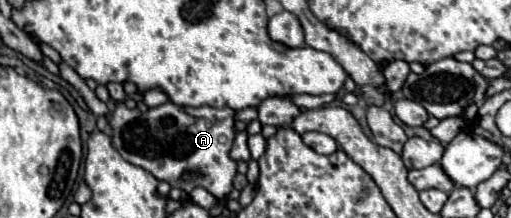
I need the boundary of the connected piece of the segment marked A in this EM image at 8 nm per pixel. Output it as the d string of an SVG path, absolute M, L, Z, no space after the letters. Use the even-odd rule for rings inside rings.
M117 103L109 121L113 147L123 159L143 167L159 181L167 181L185 193L195 187L205 187L219 201L225 201L233 191L233 177L237 173L237 163L229 157L229 149L235 139L235 111L229 107L203 107L199 113L201 115L193 117L183 107L173 103L165 103L141 113L139 109L127 109L125 103ZM187 173L193 177L183 179Z

